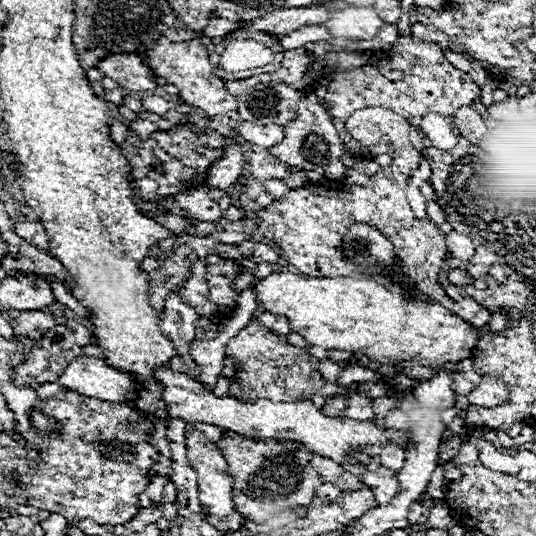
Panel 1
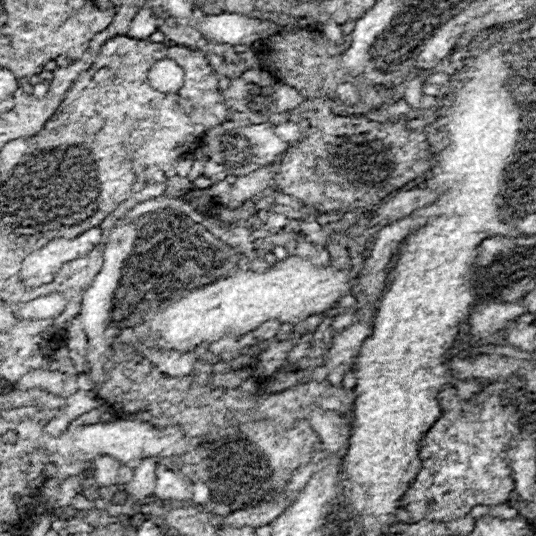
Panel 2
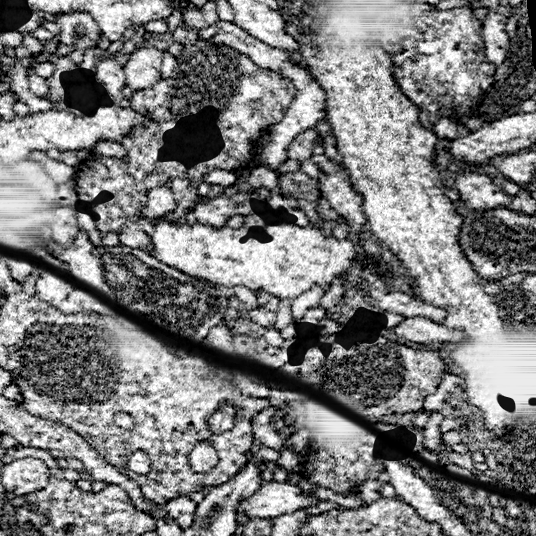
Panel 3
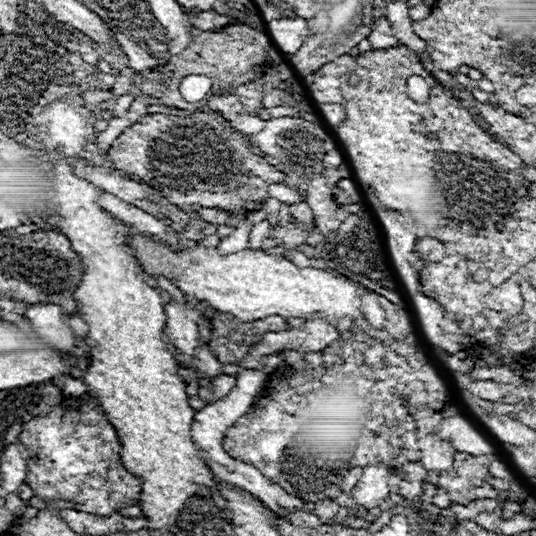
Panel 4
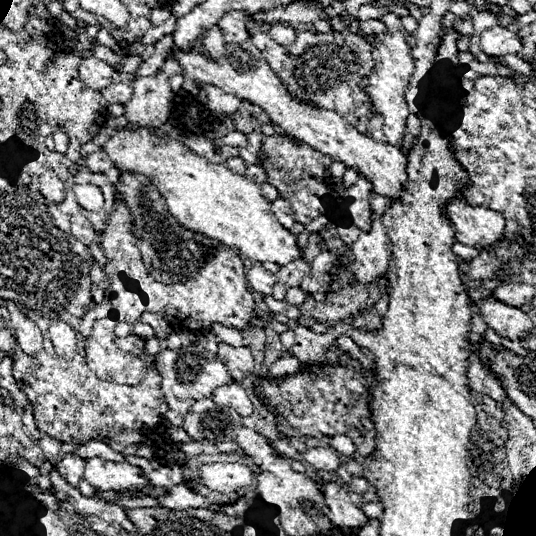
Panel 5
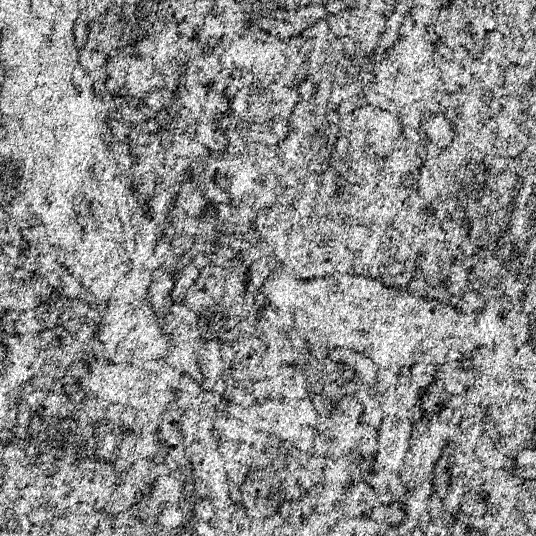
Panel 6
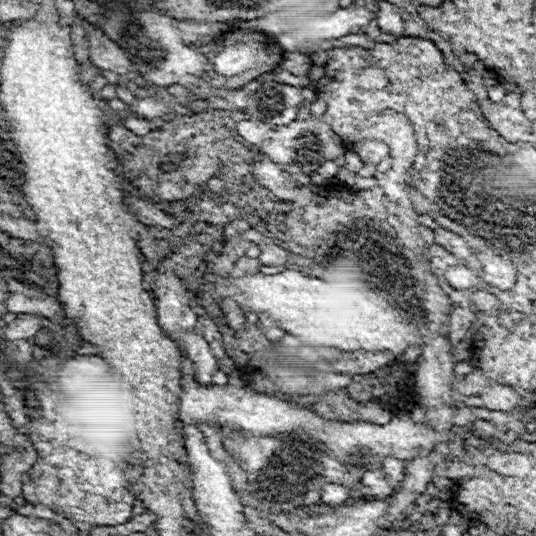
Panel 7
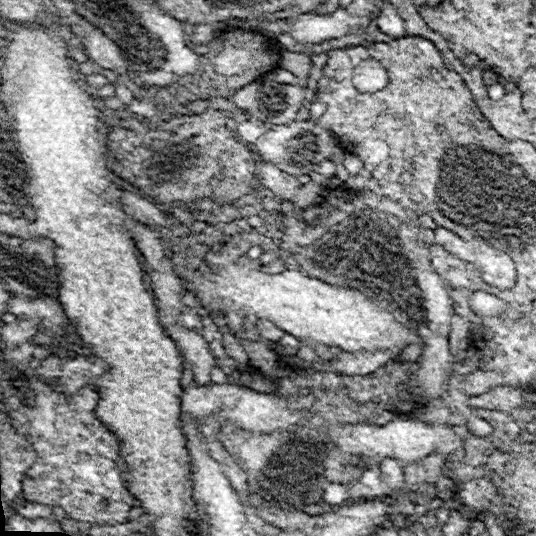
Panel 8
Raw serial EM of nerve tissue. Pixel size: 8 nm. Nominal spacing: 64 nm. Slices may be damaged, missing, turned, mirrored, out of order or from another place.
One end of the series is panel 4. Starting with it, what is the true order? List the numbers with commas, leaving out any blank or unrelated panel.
4, 3, 2, 8, 7, 5, 1, 6

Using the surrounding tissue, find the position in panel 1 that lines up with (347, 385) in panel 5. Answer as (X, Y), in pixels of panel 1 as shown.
(155, 183)

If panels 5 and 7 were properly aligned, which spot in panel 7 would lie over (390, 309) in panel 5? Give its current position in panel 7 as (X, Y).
(139, 269)

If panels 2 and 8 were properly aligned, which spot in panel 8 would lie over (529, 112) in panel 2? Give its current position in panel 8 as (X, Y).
(6, 112)

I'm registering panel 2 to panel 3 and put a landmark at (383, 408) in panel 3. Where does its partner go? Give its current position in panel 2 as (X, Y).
(371, 128)

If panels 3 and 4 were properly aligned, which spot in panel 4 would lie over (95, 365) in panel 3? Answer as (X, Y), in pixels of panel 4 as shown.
(450, 189)

